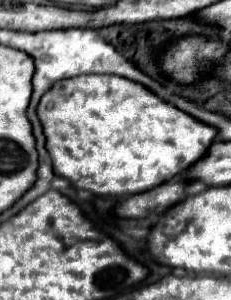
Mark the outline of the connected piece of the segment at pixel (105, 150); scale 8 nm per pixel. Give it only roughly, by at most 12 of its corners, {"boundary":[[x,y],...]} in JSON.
{"boundary":[[133,80],[55,82],[53,172],[123,196],[197,162],[215,128]]}

